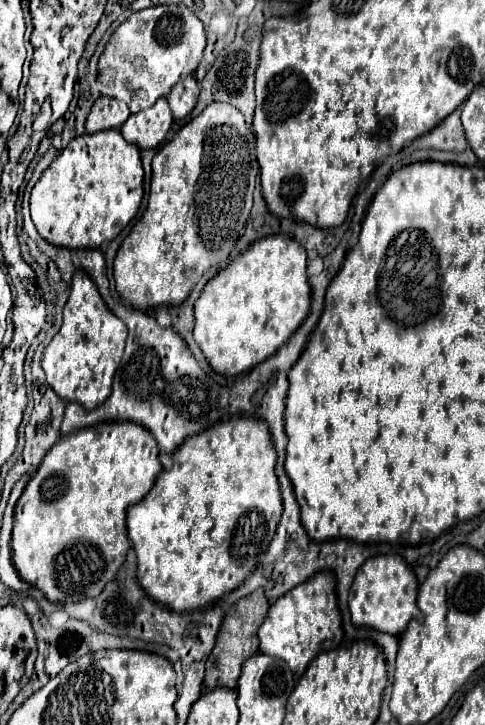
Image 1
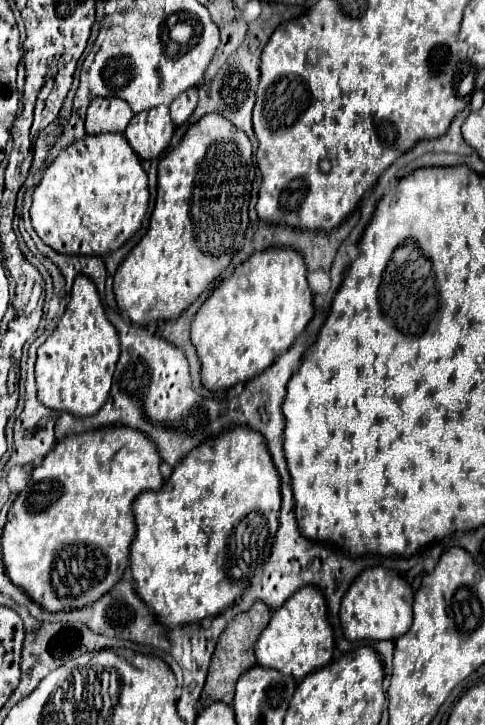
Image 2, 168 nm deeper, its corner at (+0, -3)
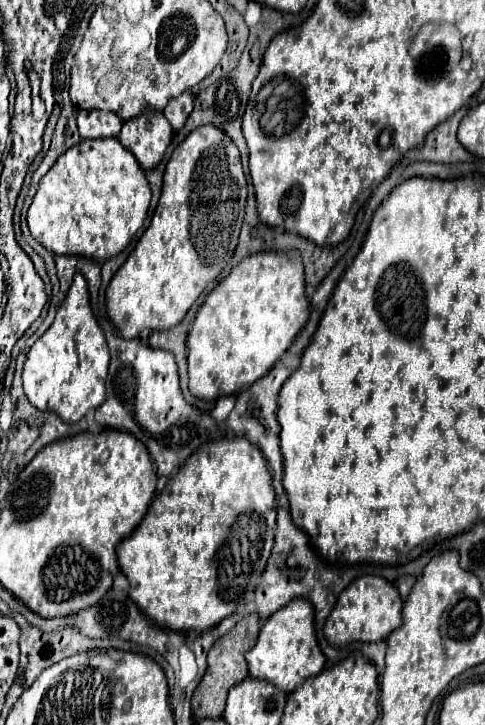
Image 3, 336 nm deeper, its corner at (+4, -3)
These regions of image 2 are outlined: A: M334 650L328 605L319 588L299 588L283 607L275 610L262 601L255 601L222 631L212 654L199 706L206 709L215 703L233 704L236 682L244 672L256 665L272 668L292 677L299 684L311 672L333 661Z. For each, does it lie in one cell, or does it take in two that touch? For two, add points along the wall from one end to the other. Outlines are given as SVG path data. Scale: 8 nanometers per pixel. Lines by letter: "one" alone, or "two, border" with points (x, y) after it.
A: two, border (272, 610), (269, 621), (260, 632), (253, 646), (253, 656), (257, 664)

